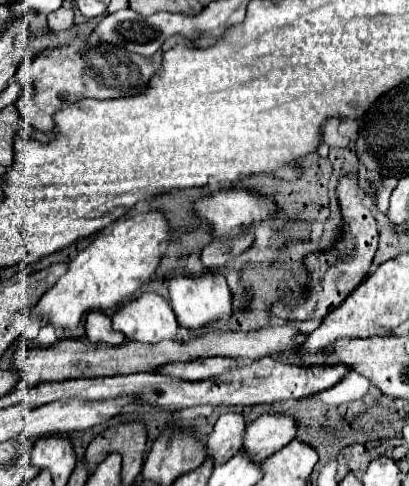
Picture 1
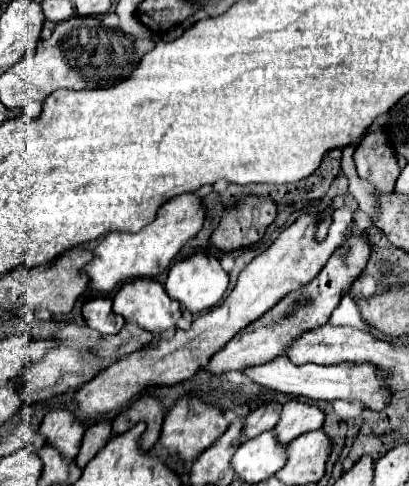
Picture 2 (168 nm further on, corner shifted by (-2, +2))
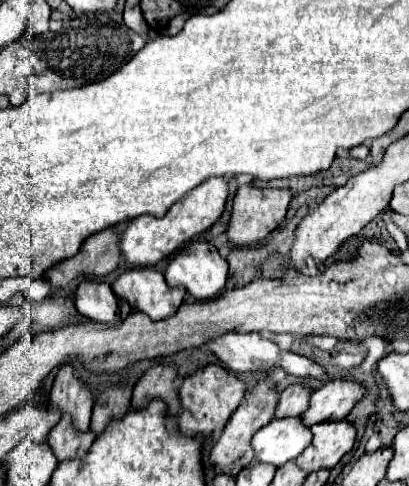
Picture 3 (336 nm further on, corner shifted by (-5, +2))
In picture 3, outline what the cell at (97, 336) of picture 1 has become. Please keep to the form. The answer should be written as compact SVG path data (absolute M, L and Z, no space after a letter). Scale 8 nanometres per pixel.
M82 281L74 293L74 305L78 313L100 323L116 323L130 313L126 299L116 297L108 283L98 281Z

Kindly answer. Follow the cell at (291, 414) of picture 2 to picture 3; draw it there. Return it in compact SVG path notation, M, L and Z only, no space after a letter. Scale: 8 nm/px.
M336 377L324 383L318 391L312 393L308 411L302 415L304 425L316 425L332 419L346 419L348 413L366 397L366 385L354 381L352 377Z

